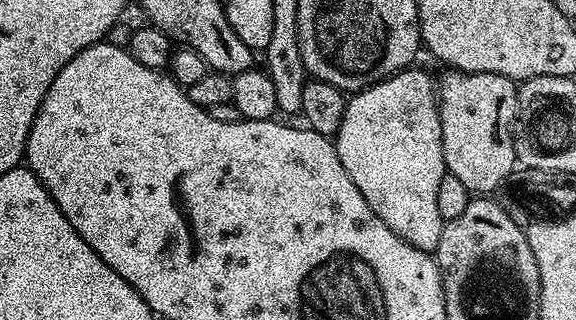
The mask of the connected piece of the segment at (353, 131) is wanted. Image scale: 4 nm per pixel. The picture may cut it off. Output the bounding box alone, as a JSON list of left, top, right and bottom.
[333,67,448,253]

